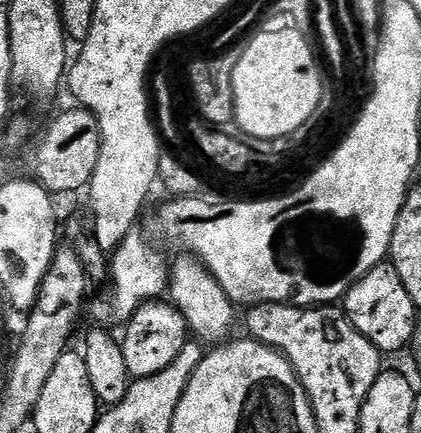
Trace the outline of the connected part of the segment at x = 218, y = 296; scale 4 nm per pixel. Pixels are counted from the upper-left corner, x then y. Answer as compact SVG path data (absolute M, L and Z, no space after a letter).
M182 254L179 257L175 264L173 261L168 272L169 299L174 307L180 310L180 314L186 319L187 329L197 339L210 346L217 345L231 335L229 332L234 324L236 305L201 260L190 254Z

